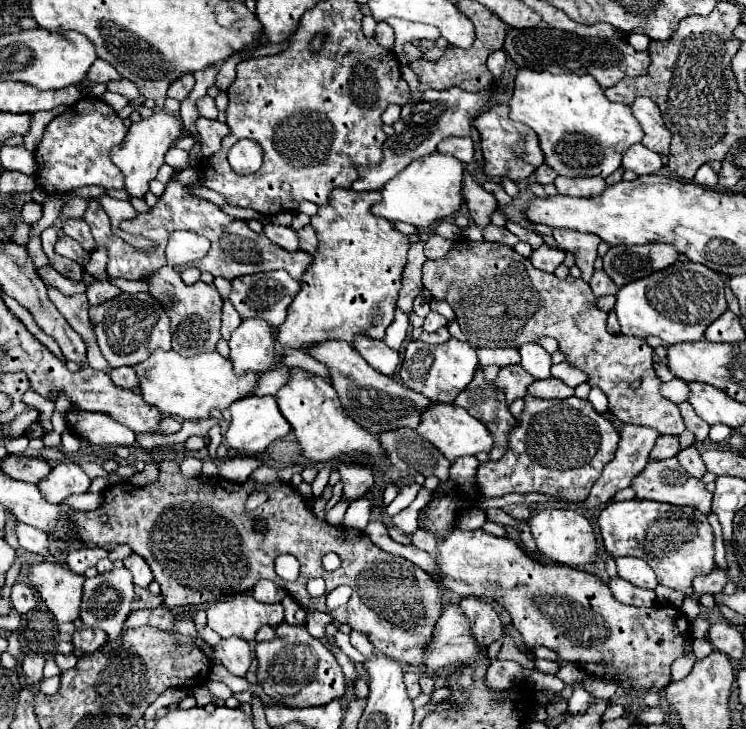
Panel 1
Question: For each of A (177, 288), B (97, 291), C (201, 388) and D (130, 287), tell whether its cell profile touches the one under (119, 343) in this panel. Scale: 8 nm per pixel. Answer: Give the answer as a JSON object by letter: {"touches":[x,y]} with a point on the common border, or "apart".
{"A":{"touches":[167,316]},"B":{"touches":[107,299]},"C":{"touches":[150,354]},"D":{"touches":[135,293]}}

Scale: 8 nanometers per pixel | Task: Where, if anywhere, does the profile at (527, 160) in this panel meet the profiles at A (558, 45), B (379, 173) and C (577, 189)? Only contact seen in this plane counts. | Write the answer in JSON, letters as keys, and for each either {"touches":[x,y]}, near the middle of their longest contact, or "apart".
{"A":"apart","B":{"touches":[476,116]},"C":"apart"}

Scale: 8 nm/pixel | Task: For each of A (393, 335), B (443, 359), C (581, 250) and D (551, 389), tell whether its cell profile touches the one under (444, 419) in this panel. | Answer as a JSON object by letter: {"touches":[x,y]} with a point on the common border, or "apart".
{"A":"apart","B":{"touches":[443,402]},"C":"apart","D":"apart"}

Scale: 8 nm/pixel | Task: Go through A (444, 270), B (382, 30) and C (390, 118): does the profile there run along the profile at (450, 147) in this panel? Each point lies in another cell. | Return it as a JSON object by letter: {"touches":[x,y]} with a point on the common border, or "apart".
{"A":"apart","B":"apart","C":"apart"}

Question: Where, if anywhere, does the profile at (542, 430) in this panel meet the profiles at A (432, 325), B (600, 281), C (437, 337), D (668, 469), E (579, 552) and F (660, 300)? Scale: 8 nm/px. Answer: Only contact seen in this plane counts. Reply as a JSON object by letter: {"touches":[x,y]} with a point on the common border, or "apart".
{"A":"apart","B":"apart","C":"apart","D":"apart","E":{"touches":[566,507]},"F":"apart"}

